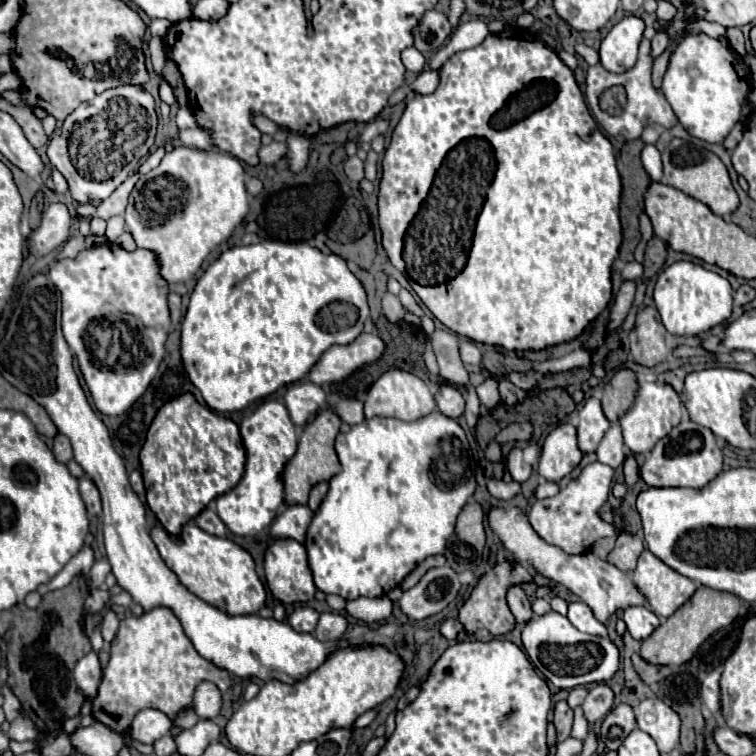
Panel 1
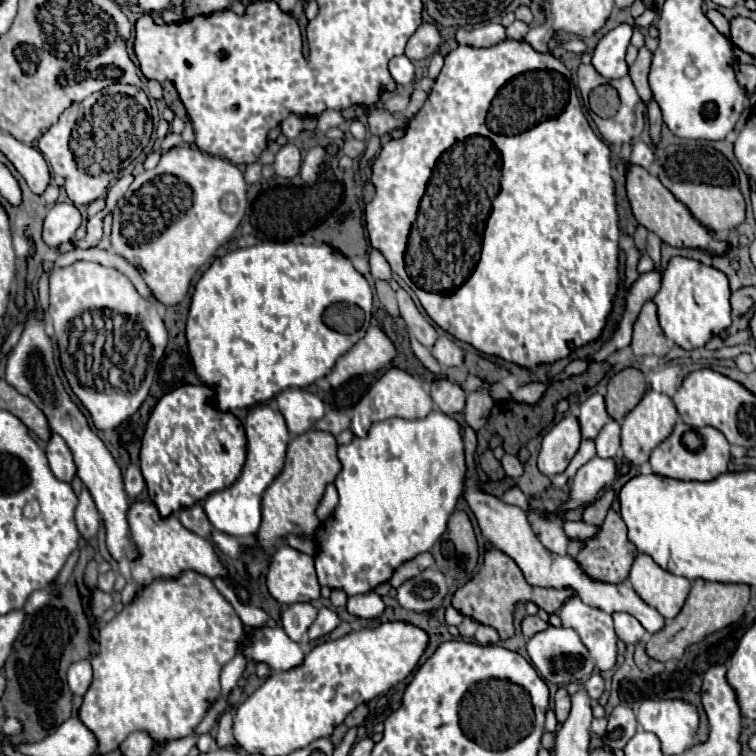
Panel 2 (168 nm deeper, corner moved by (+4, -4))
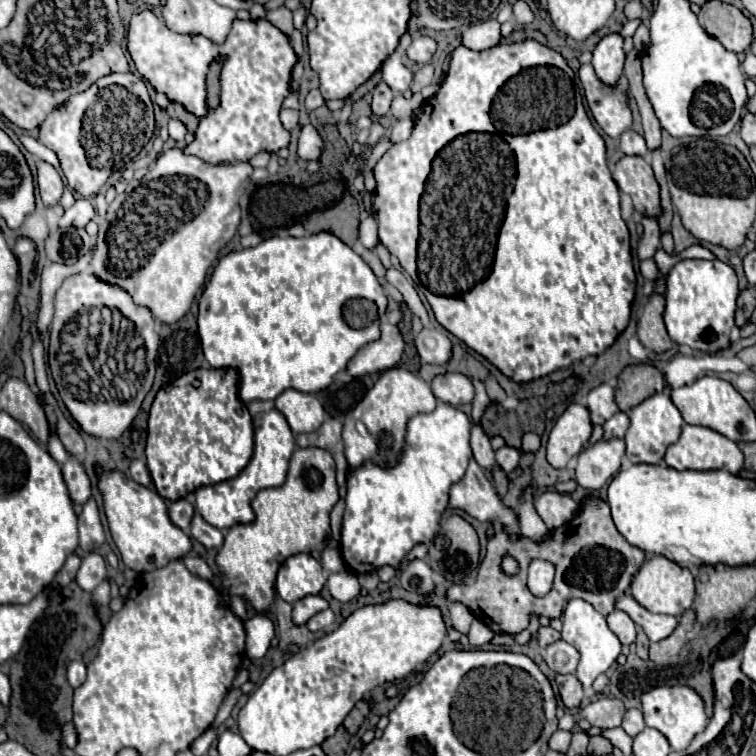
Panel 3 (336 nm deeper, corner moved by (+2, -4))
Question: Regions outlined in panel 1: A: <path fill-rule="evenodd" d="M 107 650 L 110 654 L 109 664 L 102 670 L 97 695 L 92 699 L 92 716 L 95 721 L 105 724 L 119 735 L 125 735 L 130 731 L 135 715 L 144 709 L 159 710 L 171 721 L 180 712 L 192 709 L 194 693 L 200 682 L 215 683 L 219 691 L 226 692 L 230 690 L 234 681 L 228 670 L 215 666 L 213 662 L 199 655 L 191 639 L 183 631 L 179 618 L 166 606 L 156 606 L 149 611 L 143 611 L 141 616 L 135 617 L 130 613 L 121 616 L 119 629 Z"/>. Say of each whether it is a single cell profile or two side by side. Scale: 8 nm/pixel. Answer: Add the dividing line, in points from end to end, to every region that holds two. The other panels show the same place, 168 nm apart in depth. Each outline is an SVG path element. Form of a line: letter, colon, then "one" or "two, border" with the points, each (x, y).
A: one

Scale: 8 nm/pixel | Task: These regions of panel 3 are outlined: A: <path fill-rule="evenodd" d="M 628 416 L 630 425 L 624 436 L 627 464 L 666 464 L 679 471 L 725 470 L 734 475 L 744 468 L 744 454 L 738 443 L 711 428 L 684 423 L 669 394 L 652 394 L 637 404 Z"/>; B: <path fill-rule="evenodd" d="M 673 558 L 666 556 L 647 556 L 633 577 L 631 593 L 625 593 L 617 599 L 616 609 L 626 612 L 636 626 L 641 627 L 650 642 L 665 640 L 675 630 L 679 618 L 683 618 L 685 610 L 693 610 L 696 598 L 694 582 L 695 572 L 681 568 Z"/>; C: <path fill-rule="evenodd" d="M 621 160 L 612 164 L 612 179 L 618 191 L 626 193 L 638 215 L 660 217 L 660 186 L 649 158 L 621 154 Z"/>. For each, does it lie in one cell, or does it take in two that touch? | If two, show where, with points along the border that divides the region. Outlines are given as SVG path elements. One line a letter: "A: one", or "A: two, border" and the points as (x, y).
A: two, border (683, 422), (680, 434), (664, 453), (663, 461), (665, 463)
B: two, border (632, 594), (646, 609), (652, 612), (674, 615), (678, 618)
C: one

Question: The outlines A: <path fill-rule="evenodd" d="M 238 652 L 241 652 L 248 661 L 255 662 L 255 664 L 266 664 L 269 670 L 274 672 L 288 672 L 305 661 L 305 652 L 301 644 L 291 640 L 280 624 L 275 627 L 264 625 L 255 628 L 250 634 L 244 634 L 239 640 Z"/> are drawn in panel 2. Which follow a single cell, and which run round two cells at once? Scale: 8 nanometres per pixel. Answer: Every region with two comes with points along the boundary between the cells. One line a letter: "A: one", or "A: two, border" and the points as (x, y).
A: one

